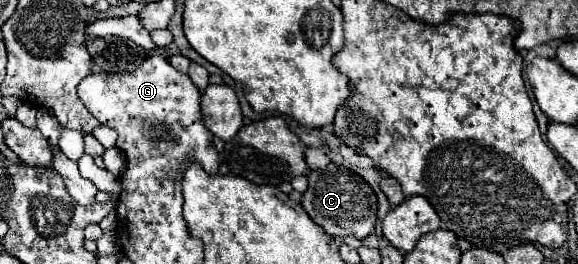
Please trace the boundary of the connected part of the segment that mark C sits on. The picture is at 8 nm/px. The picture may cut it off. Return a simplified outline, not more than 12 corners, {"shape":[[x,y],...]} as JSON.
{"shape":[[329,163],[309,171],[301,197],[327,235],[365,239],[377,195],[357,173]]}

